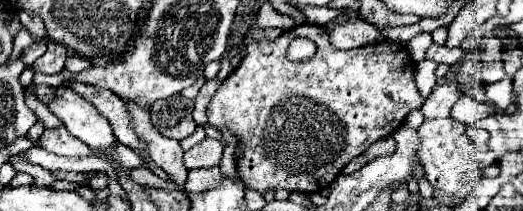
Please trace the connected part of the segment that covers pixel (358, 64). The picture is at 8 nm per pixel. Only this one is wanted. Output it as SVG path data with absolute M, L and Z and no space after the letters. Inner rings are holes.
M303 23L303 25L297 25L289 31L285 31L283 35L279 35L275 41L271 43L249 43L247 45L247 55L243 57L243 61L239 63L239 67L233 69L233 73L219 85L217 93L213 95L209 107L207 107L207 117L209 117L209 123L215 127L215 129L227 129L229 133L233 133L237 137L237 143L241 145L243 149L243 155L237 157L237 173L239 173L239 179L245 183L245 187L249 189L255 189L259 193L265 193L267 189L289 189L289 191L301 191L301 193L315 193L315 191L321 191L325 187L329 187L335 177L341 173L341 169L353 159L353 157L359 157L361 153L367 151L367 147L383 137L389 137L393 135L393 131L397 127L403 125L405 117L413 111L413 109L419 109L421 103L425 101L423 95L419 93L417 85L415 85L415 63L409 55L409 51L401 45L401 43L393 43L393 41L381 41L381 43L375 43L375 45L367 45L367 47L359 47L359 49L351 49L351 51L339 51L335 49L331 43L329 43L329 33L327 29L323 29L321 25L309 25L309 23ZM297 37L307 37L311 39L315 45L317 45L317 51L311 59L305 59L305 61L291 61L287 59L287 47L293 39Z

